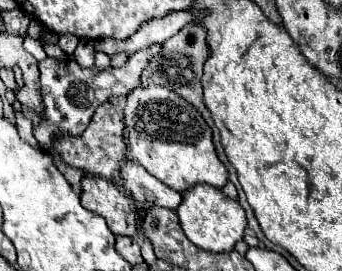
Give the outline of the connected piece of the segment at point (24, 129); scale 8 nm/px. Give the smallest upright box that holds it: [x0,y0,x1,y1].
[17,112,37,146]

